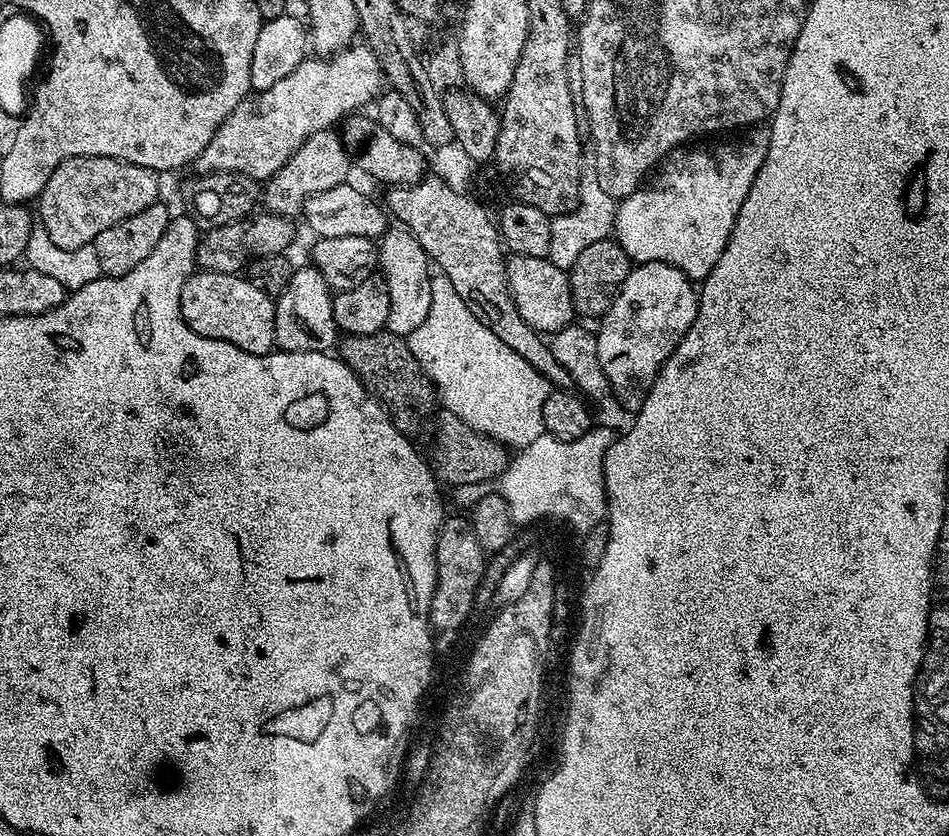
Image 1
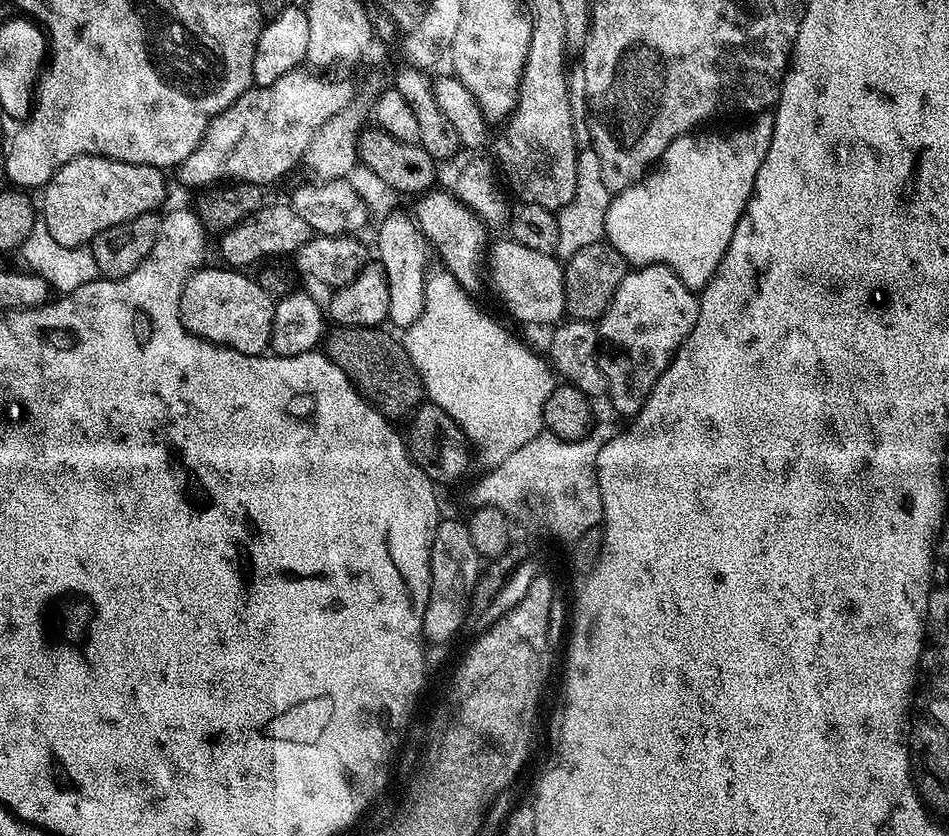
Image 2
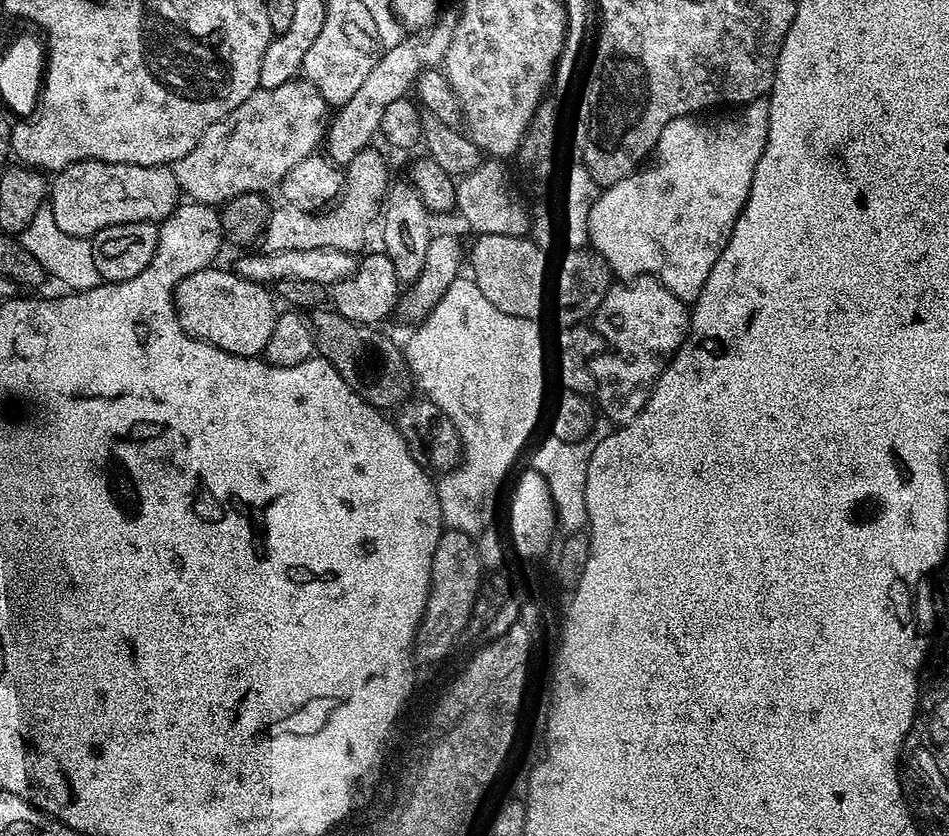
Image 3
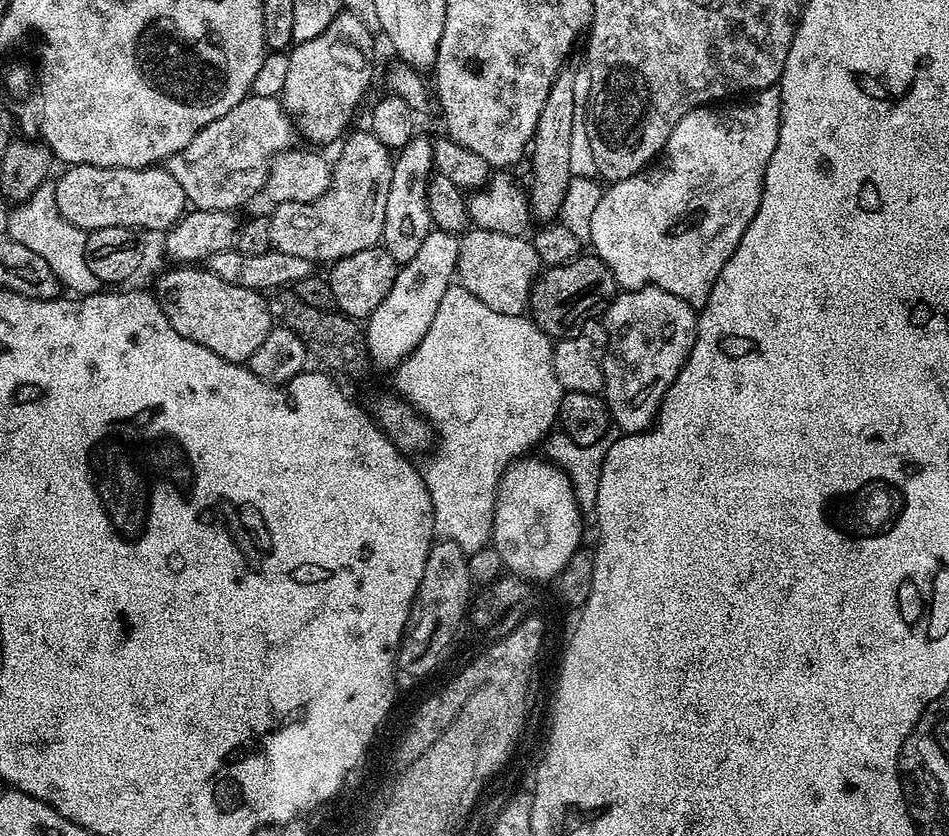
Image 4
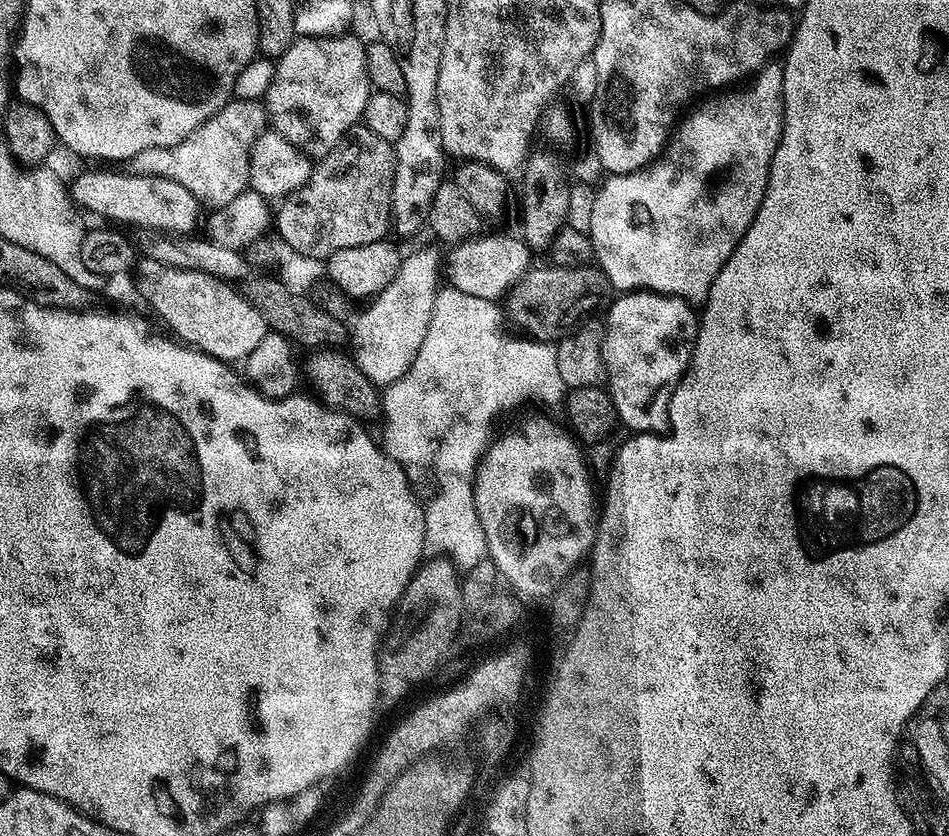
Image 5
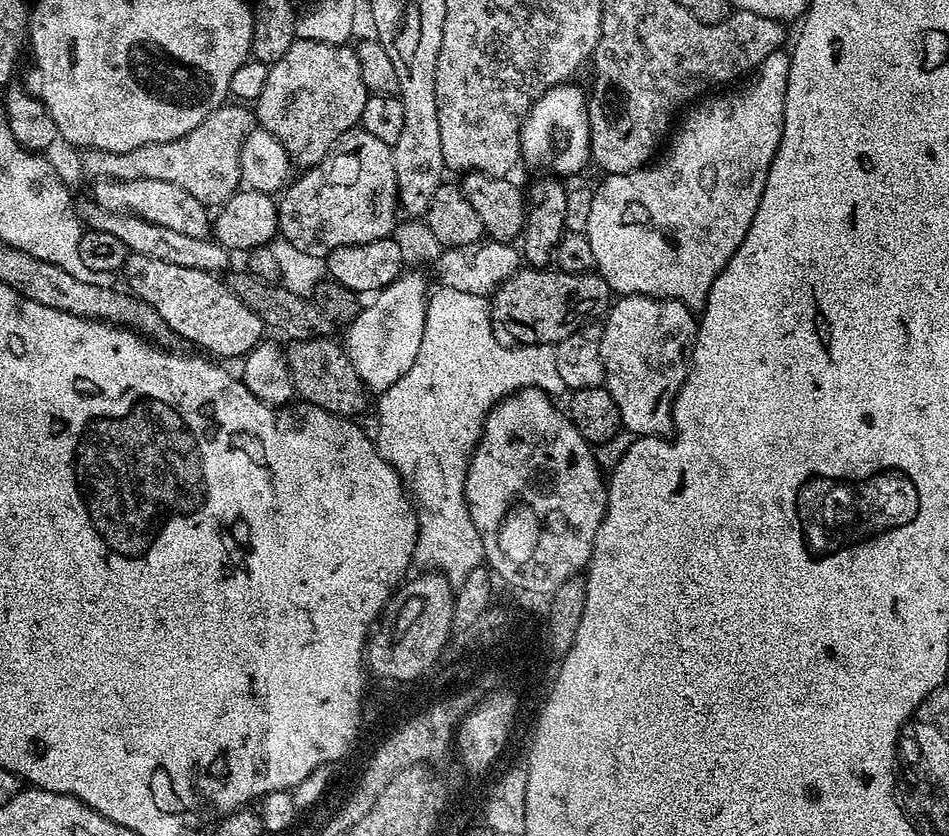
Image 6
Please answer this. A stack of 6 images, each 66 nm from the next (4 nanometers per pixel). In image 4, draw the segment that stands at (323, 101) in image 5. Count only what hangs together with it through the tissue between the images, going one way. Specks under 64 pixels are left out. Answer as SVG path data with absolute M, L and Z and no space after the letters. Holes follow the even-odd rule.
M352 10L340 11L334 22L330 22L330 26L326 26L326 30L318 34L318 38L296 44L287 53L289 56L288 69L284 72L284 93L279 93L278 99L284 105L285 114L291 118L293 129L299 135L301 132L309 140L309 145L320 146L316 144L328 144L336 139L339 141L345 135L344 127L347 126L356 103L363 98L364 91L372 82L372 32L364 25L363 18L356 15L360 14Z

